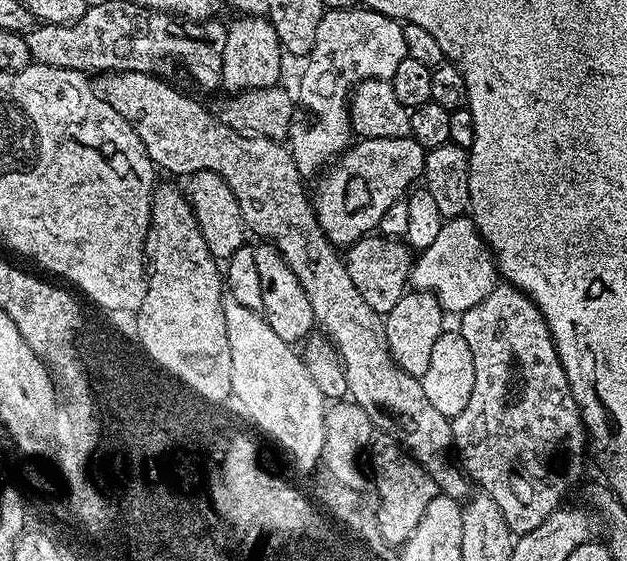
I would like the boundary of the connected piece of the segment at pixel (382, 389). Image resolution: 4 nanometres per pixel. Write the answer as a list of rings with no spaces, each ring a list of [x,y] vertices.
[[[107,72],[96,77],[95,91],[102,100],[108,102],[111,110],[115,110],[128,124],[133,125],[135,134],[139,134],[139,142],[143,142],[147,154],[158,169],[166,168],[182,178],[188,178],[194,172],[214,172],[223,178],[223,182],[227,182],[227,186],[231,186],[231,194],[235,194],[235,202],[239,202],[246,229],[252,235],[254,232],[255,235],[261,236],[257,238],[262,241],[272,244],[285,259],[287,266],[291,266],[295,278],[299,278],[307,294],[307,302],[311,302],[316,327],[337,350],[337,358],[341,362],[341,371],[345,374],[352,403],[359,405],[374,425],[381,427],[382,424],[385,427],[382,429],[404,446],[406,452],[433,479],[440,495],[449,496],[458,502],[464,501],[470,495],[471,484],[451,455],[454,446],[450,417],[439,414],[439,410],[431,406],[427,394],[423,394],[420,379],[407,374],[407,370],[403,370],[395,362],[387,346],[382,313],[371,310],[371,306],[363,302],[363,294],[355,290],[355,282],[351,282],[351,274],[347,274],[342,253],[325,237],[325,231],[321,229],[317,220],[314,205],[310,197],[309,200],[305,197],[305,188],[301,185],[303,177],[295,166],[292,151],[282,141],[269,140],[265,136],[246,134],[244,131],[233,129],[214,113],[212,116],[195,97],[172,88],[167,81],[160,80],[159,77],[160,75],[152,72]]]

